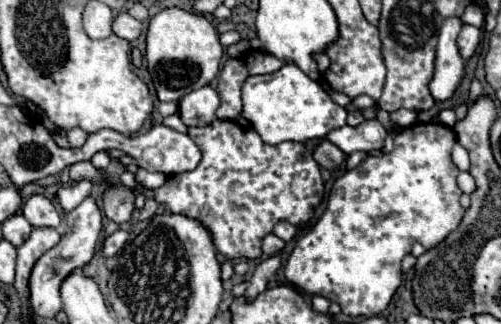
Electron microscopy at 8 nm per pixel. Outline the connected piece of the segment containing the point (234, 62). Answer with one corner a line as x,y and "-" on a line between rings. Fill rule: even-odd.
247,50
237,58
229,58
219,74
219,98
221,106
217,110
217,118
221,120
235,120
243,106
241,106
241,86
249,76
257,74
271,74
283,66
281,60
271,56
269,52
261,50

